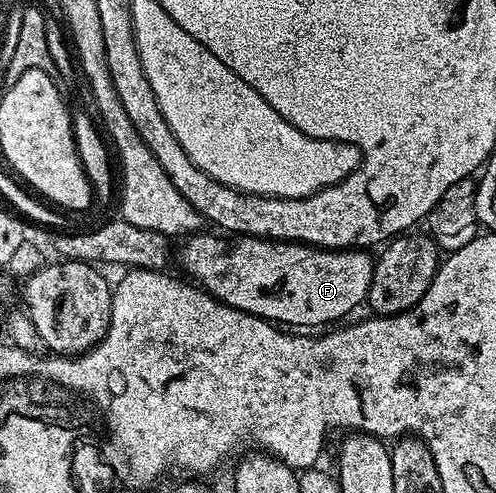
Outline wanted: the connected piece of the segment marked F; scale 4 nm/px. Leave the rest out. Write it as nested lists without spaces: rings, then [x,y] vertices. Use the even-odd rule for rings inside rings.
[[[196,234],[187,241],[188,244],[188,264],[191,270],[200,278],[199,283],[204,291],[209,292],[211,296],[224,301],[225,304],[236,308],[239,312],[251,312],[253,316],[260,317],[261,320],[275,322],[280,324],[328,324],[331,320],[340,320],[347,312],[355,310],[359,304],[363,305],[368,298],[368,287],[372,281],[372,270],[374,267],[373,257],[368,257],[369,253],[364,250],[337,250],[335,248],[318,248],[311,244],[302,244],[299,242],[289,242],[286,240],[270,240],[258,236],[240,236],[232,244],[232,249],[228,252],[225,260],[220,260],[220,240],[216,236],[204,236],[205,234]]]

